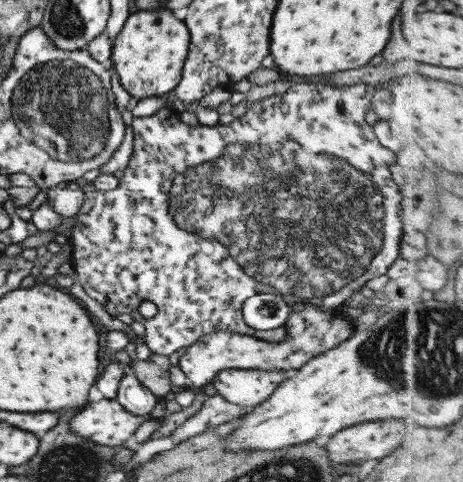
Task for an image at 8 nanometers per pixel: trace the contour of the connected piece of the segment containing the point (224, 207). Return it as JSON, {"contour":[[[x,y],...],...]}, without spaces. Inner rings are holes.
{"contour":[[[319,82],[291,83],[284,94],[248,103],[245,113],[228,124],[198,125],[196,128],[182,123],[179,115],[170,106],[162,107],[150,116],[132,117],[132,153],[122,178],[118,180],[113,191],[95,189],[83,193],[83,202],[75,214],[77,224],[72,227],[67,243],[72,249],[71,266],[75,272],[75,280],[92,300],[102,304],[104,312],[109,315],[129,314],[133,321],[140,322],[144,327],[144,344],[151,354],[162,356],[168,356],[178,349],[183,350],[194,344],[198,338],[218,330],[266,340],[272,344],[282,342],[286,338],[284,325],[272,330],[254,330],[243,321],[242,303],[255,294],[280,294],[288,305],[290,301],[294,302],[297,299],[300,303],[320,308],[322,312],[332,311],[332,308],[341,306],[344,300],[350,298],[353,292],[359,291],[367,280],[382,276],[386,268],[399,258],[398,242],[404,227],[401,217],[401,192],[390,171],[390,167],[396,163],[396,154],[380,145],[371,126],[364,121],[364,114],[370,109],[374,90],[372,86],[324,86],[322,92]],[[320,96],[330,96],[328,110],[320,110]],[[142,300],[149,300],[156,305],[157,312],[150,319],[143,318],[137,311]]]}

